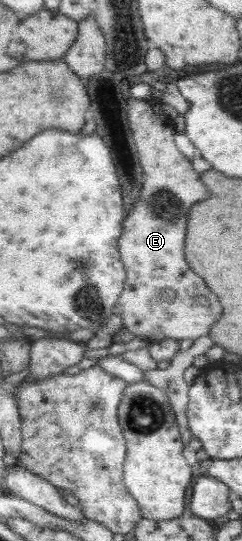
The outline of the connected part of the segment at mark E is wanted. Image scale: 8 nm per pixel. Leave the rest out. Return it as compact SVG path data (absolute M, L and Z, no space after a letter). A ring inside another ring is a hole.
M129 98L128 115L133 138L146 181L140 201L127 216L119 245L127 271L125 291L118 300L115 315L122 319L122 327L136 337L150 342L165 339L192 339L209 335L212 325L222 317L224 309L216 293L212 293L202 277L196 275L185 256L188 213L198 201L210 197L201 173L192 169L192 163L180 153L174 141L172 121L164 115L162 103L154 99ZM172 289L178 295L173 302L164 303L161 293ZM198 297L208 297L208 306L198 303Z

